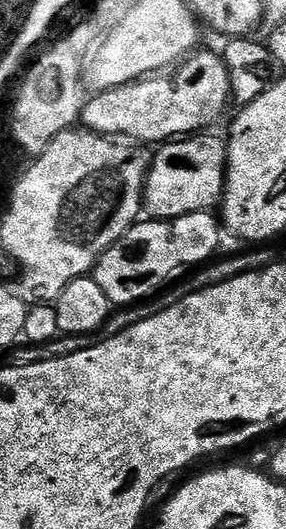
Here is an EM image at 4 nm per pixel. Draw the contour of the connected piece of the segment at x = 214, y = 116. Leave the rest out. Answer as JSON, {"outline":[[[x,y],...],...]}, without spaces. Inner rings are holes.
{"outline":[[[201,51],[191,54],[177,70],[170,73],[175,75],[138,79],[134,83],[107,87],[94,93],[98,95],[91,94],[86,100],[86,108],[82,110],[81,126],[96,135],[121,137],[123,140],[137,141],[142,145],[161,145],[179,137],[193,136],[203,129],[210,129],[225,113],[226,106],[232,103],[230,74],[226,68],[226,60],[219,52],[217,55],[214,51]]]}

